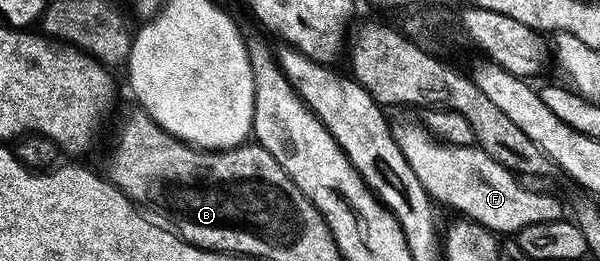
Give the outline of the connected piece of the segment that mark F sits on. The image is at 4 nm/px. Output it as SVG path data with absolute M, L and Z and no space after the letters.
M397 123L392 130L396 143L432 200L461 212L459 214L492 233L513 237L531 225L566 218L566 206L563 207L554 194L527 191L516 174L478 146L453 146L436 141L422 124Z

